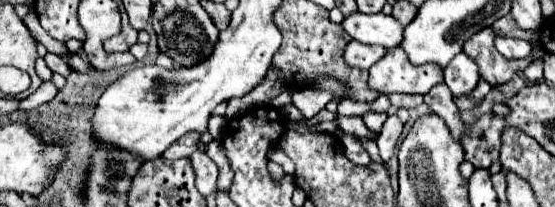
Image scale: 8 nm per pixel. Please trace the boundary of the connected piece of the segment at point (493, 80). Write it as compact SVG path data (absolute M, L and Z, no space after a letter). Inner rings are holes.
M483 29L479 33L475 33L475 37L471 37L467 41L467 45L463 45L463 53L467 53L467 57L471 57L477 67L479 67L479 75L491 83L491 85L503 85L507 83L513 75L521 73L529 63L534 61L532 54L524 59L513 59L507 61L503 55L499 55L499 51L493 45L493 31L491 29Z

